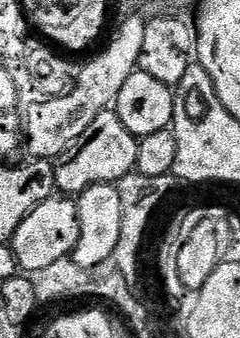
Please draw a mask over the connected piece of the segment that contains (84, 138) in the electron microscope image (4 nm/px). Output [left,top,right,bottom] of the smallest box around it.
[53,111,138,197]

